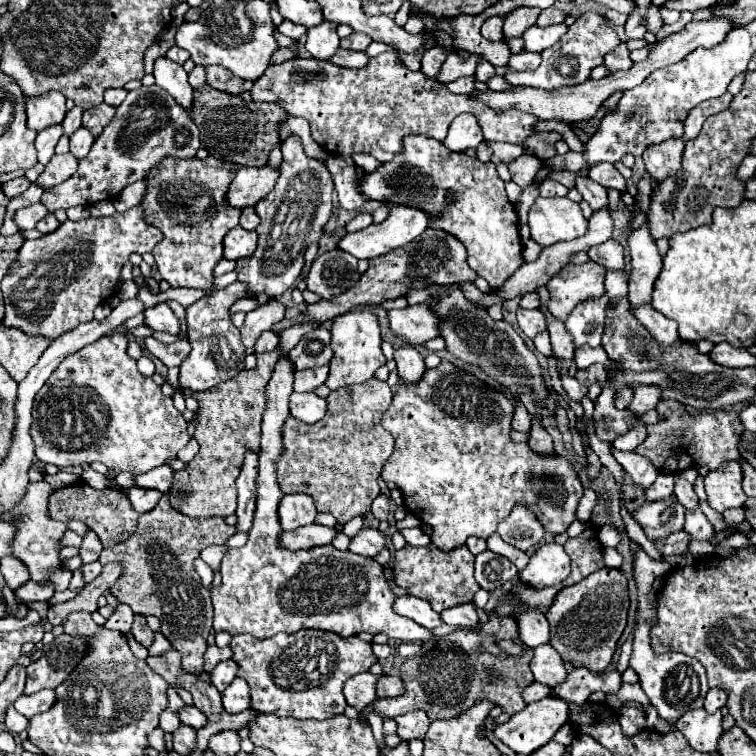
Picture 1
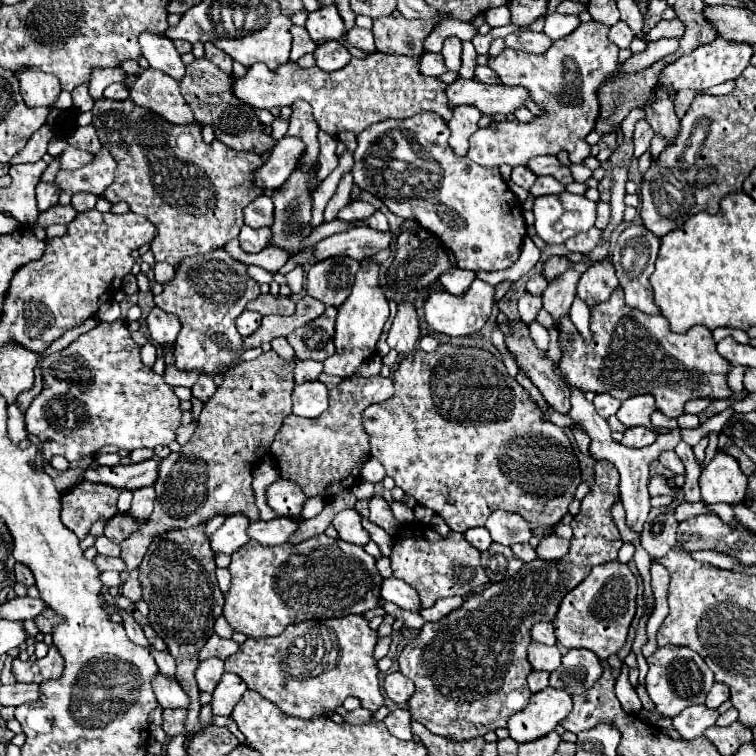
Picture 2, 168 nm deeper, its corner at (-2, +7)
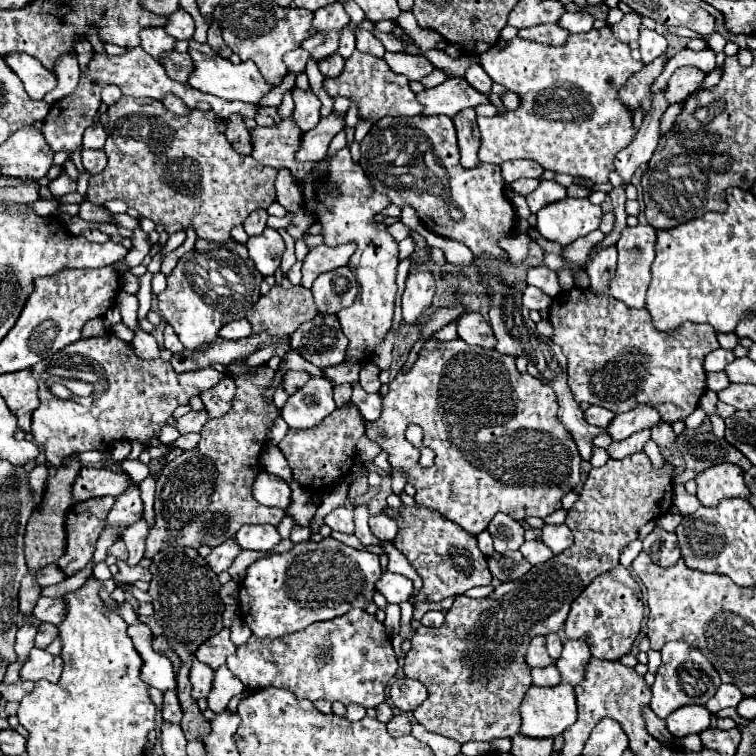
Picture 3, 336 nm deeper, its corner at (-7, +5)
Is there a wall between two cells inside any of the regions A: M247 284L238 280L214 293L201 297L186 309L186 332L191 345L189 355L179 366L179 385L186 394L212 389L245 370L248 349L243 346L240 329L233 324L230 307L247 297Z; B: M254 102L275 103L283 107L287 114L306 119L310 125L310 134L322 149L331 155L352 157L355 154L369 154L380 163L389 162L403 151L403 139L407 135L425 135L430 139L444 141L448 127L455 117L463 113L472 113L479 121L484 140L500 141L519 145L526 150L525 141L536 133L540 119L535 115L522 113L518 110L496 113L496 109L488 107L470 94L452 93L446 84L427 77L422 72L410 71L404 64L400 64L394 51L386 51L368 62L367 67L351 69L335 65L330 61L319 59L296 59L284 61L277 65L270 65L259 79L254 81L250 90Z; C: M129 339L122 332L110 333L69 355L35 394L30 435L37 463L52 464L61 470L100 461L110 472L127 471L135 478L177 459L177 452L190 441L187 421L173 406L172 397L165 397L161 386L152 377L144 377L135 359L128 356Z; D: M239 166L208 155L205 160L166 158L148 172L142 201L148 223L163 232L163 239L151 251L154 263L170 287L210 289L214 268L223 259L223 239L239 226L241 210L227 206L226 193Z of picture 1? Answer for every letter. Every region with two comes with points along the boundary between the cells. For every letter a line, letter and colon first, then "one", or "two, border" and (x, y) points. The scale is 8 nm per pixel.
A: one
B: one
C: one
D: one

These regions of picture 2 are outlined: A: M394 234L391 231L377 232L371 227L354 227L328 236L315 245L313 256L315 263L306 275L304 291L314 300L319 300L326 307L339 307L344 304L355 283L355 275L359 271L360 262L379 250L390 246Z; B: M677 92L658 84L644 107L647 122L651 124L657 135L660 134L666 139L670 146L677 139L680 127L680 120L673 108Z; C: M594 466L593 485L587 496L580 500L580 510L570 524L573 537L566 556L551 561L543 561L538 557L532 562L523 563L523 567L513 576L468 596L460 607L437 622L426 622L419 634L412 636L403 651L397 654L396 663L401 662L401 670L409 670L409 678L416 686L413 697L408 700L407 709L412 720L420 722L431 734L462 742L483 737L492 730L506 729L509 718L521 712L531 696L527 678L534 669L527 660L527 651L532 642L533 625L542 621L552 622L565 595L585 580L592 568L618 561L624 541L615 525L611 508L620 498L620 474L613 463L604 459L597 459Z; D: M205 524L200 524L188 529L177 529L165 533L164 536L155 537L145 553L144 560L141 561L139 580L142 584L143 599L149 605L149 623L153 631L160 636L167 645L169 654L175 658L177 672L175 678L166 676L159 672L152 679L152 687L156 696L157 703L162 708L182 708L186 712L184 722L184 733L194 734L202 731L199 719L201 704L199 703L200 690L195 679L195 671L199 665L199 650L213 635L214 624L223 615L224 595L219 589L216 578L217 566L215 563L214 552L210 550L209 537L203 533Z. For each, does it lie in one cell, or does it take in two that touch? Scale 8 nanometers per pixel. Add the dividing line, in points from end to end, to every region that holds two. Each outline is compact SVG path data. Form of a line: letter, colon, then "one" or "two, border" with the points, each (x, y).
A: two, border (315, 261), (320, 261), (327, 257), (346, 255), (359, 263)
B: one
C: one
D: two, border (175, 677), (179, 686), (188, 697), (188, 705), (185, 710)

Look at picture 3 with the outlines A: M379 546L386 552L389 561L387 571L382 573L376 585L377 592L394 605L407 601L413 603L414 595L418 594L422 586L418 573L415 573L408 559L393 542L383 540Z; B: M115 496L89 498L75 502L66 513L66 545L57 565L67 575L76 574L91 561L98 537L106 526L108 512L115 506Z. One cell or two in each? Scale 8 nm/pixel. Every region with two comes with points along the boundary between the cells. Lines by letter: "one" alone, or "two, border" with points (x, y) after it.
A: two, border (387, 571), (405, 575), (412, 582), (414, 589), (409, 600)
B: one

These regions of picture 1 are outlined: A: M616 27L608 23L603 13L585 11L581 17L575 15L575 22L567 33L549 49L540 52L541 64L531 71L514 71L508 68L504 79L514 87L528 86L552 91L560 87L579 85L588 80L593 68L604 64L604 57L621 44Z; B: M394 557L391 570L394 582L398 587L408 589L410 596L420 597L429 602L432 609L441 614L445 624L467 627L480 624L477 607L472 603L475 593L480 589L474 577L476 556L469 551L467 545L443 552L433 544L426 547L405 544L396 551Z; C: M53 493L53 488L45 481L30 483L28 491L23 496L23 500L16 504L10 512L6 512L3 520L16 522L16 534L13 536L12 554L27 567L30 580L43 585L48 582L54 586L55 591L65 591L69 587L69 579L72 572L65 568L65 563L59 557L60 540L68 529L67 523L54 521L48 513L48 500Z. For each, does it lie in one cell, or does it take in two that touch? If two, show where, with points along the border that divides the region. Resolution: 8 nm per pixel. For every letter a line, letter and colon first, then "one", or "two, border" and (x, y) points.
A: one
B: two, border (471, 603), (455, 604), (440, 613)
C: one

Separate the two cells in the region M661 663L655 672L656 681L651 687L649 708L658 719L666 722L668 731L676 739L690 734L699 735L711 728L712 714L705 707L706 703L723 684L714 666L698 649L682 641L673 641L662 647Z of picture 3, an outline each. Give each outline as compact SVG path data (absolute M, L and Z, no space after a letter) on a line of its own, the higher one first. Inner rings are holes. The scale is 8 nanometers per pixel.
M673 641L662 647L661 663L655 672L656 681L651 687L649 708L654 711L658 719L667 720L671 714L683 706L705 706L708 700L716 694L718 687L723 684L714 666L698 649L682 641Z
M694 704L676 710L665 722L670 734L680 739L690 734L699 735L710 729L712 714L705 706Z

